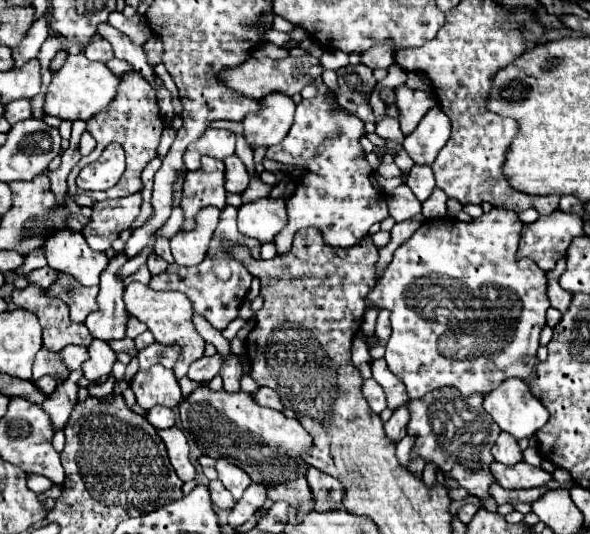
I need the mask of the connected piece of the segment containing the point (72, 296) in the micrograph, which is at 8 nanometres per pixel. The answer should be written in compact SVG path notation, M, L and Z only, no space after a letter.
M57 272L57 274L59 278L55 286L49 286L45 294L51 298L63 300L69 306L71 322L85 322L87 314L91 314L97 308L95 296L99 292L99 286L81 286L69 274L63 274L63 272Z

